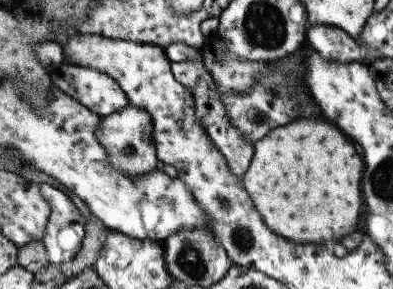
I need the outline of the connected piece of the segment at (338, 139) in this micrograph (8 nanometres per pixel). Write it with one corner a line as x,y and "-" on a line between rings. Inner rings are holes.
297,119
279,129
271,129
267,137
255,143
253,161
244,174
244,186
253,199
257,211
261,213
267,227
287,239
300,244
325,244
333,246
359,225
359,215
363,209
361,199
361,173
363,161
357,155
353,143
333,125
321,119

